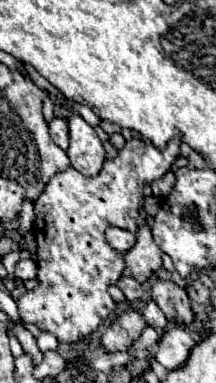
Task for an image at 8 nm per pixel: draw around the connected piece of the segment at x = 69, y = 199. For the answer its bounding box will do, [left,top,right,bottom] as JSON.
[16,135,182,343]

